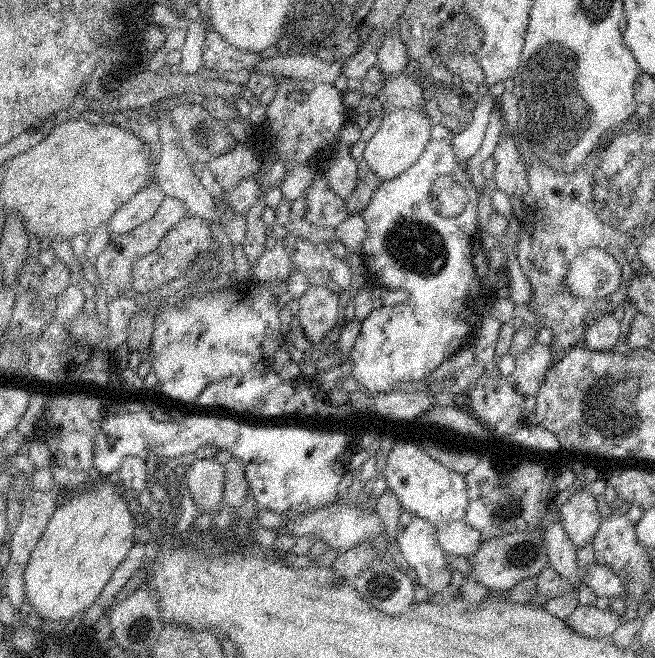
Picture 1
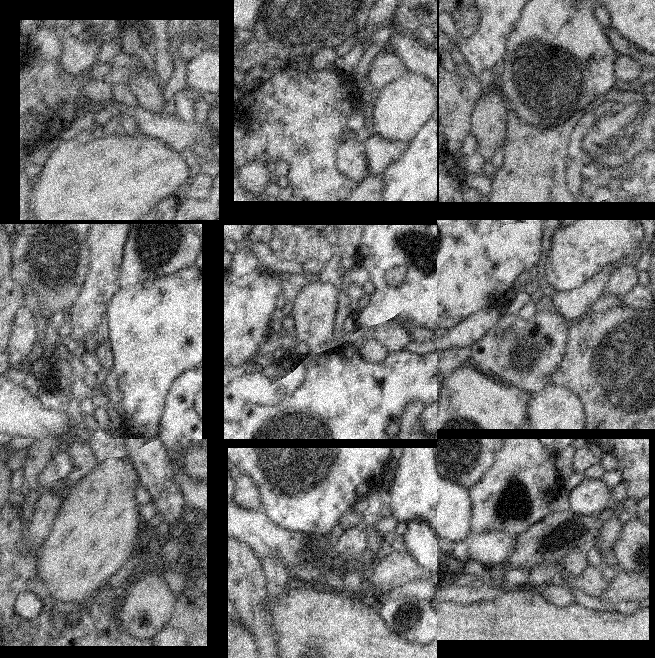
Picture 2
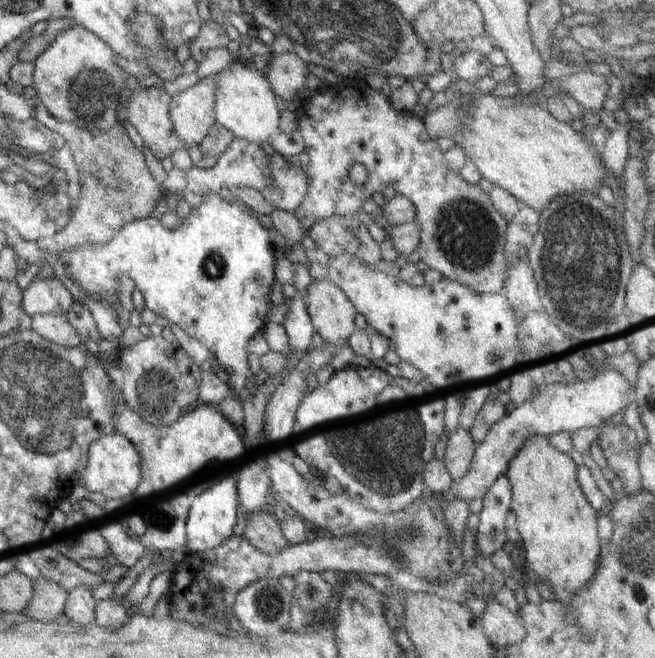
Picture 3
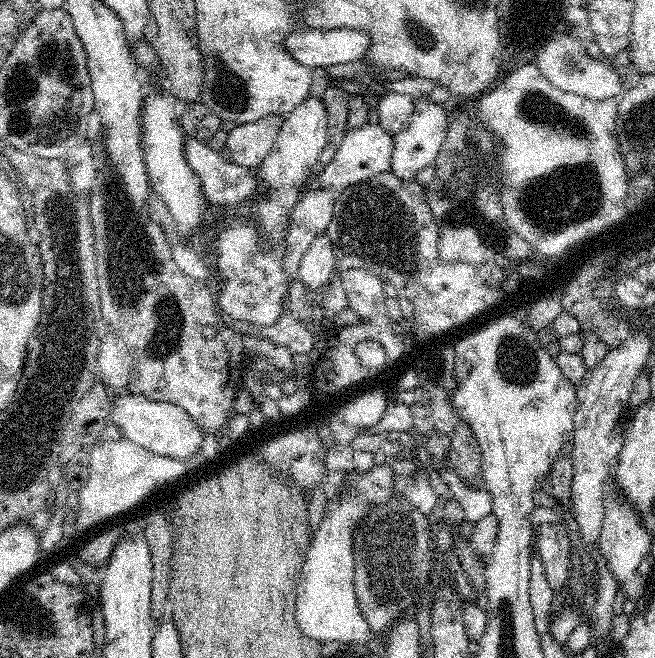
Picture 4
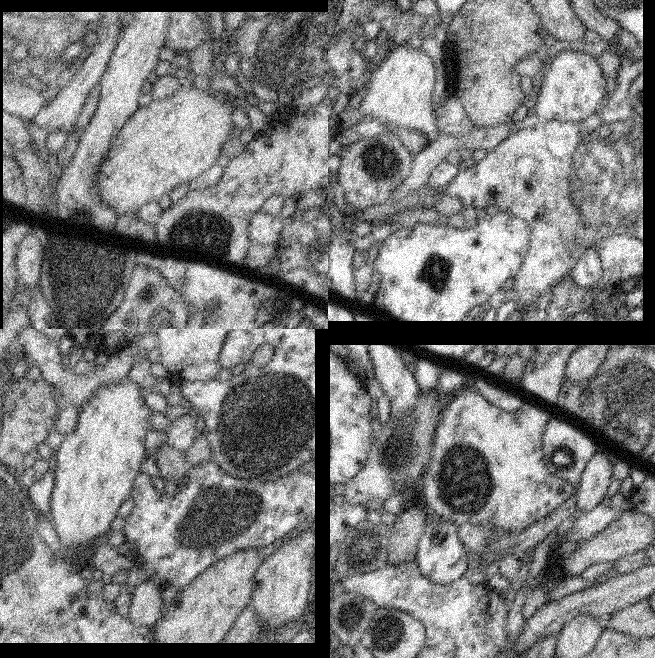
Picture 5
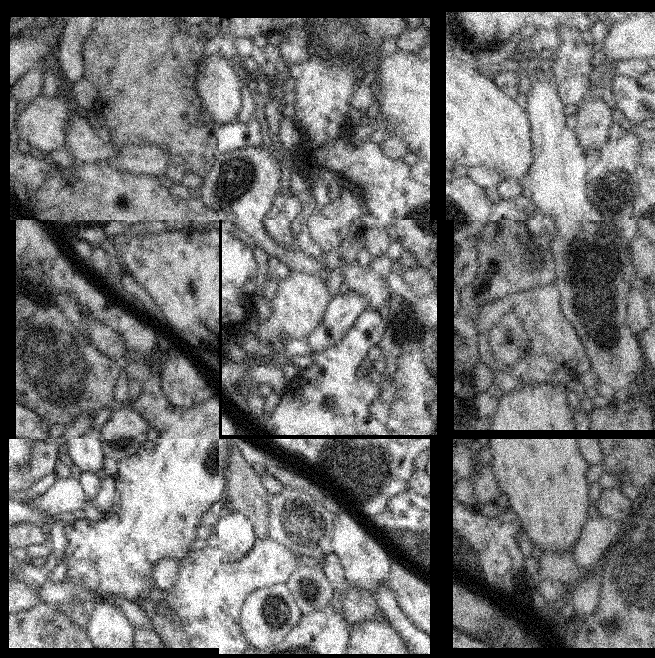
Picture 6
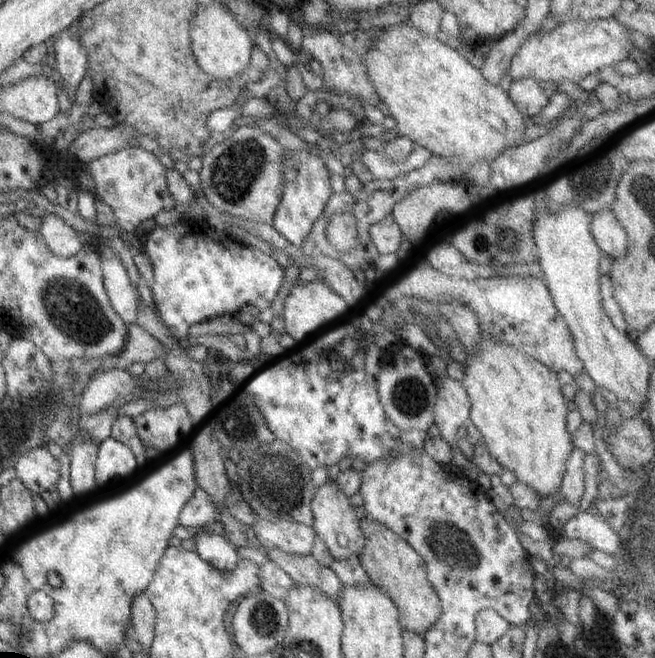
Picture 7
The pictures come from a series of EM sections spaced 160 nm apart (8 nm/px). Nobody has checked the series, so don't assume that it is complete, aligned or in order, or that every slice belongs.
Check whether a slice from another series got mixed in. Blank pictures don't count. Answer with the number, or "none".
4

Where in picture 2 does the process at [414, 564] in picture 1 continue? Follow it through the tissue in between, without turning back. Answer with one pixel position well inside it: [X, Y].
[421, 538]

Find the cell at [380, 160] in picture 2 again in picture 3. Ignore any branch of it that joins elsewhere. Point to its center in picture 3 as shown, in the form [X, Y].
[242, 164]

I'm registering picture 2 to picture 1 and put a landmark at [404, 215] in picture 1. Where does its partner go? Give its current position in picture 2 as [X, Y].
[406, 187]

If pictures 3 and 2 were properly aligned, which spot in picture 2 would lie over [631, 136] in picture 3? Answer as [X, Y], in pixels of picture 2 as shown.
[30, 153]

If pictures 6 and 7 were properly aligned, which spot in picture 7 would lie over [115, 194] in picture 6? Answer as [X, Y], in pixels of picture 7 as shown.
[123, 168]

